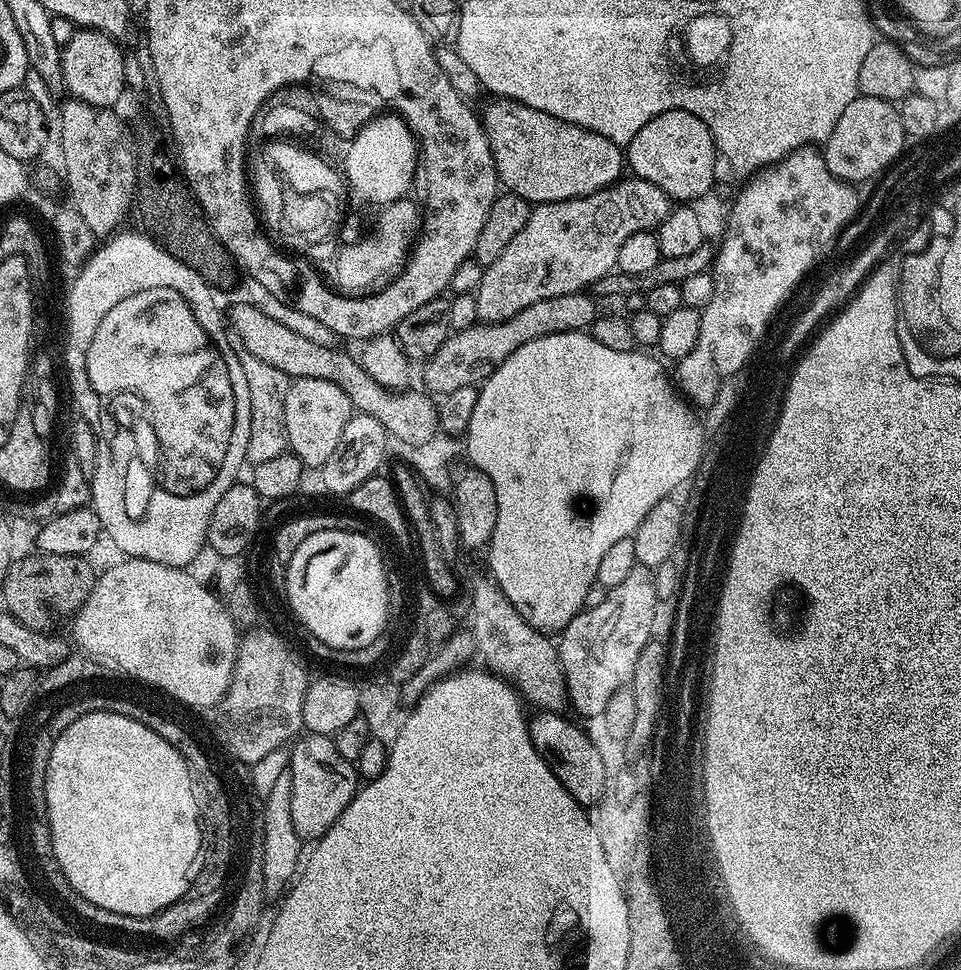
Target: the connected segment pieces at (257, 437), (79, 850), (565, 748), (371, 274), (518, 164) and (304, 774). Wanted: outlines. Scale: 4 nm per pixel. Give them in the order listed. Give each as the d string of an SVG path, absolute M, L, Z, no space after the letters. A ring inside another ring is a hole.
M233 335L231 342L238 362L242 362L246 386L250 386L250 438L246 442L246 460L249 465L255 466L270 462L270 458L278 458L283 452L289 451L286 434L286 390L290 378L282 370L250 354L238 336Z
M86 712L73 725L67 726L50 752L49 766L45 772L45 806L46 819L52 832L53 854L60 871L74 891L102 910L135 917L153 916L187 896L200 870L199 864L195 862L195 856L199 852L192 846L192 820L184 820L184 800L190 793L188 764L180 756L175 744L170 740L163 740L158 734L154 734L154 730L142 726L142 722L118 713Z
M543 710L537 711L528 722L528 729L530 730L530 738L532 744L538 750L538 754L544 756L544 760L552 767L554 778L558 778L558 782L562 782L562 786L566 786L566 790L573 798L580 803L581 806L599 805L603 794L603 776L606 767L606 756L596 749L596 744L575 724L575 719L567 720L567 715L559 712L546 712Z
M415 199L394 201L383 205L379 212L376 229L369 236L367 233L361 239L345 243L345 248L338 249L328 268L328 276L326 272L327 283L339 296L372 296L384 289L391 280L396 279L410 255L412 245L420 235L422 208Z
M503 98L489 101L482 111L482 123L494 154L496 176L507 191L521 196L529 205L582 198L621 179L626 156L621 145L610 142L610 138L562 122L554 114L542 114L542 110L534 110L522 102Z
M308 734L291 745L288 773L292 776L290 818L294 818L294 830L301 841L315 842L326 834L326 830L330 830L330 826L334 826L338 814L346 810L358 791L358 777L353 761L338 754L333 737Z

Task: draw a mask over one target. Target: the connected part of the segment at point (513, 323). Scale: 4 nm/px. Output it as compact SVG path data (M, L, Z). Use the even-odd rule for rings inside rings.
M587 291L558 294L558 298L542 298L542 302L533 302L531 306L526 306L526 310L518 310L518 314L514 314L514 318L506 318L506 322L477 322L473 328L452 332L446 338L446 342L438 346L438 354L423 361L423 387L429 393L443 394L450 390L459 390L461 386L479 385L487 380L488 375L506 358L510 358L510 354L518 350L518 346L526 346L526 342L534 342L534 338L542 338L546 334L591 329L598 319L596 303L597 297Z

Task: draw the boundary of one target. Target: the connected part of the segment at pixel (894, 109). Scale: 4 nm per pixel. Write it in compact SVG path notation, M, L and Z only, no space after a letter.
M858 95L850 106L846 106L846 110L842 110L842 118L838 118L834 130L830 130L830 138L822 145L822 155L834 178L847 180L856 186L859 180L879 177L890 169L901 159L904 143L906 137L899 107L890 100Z

